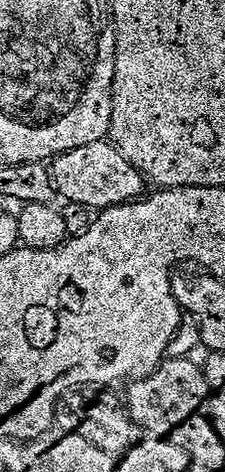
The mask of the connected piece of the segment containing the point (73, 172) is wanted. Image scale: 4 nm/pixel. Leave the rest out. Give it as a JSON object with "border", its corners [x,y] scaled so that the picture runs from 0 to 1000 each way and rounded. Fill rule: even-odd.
{"border":[[[378,299],[333,311],[307,311],[253,326],[222,345],[227,390],[253,415],[307,422],[320,430],[342,430],[356,439],[427,439],[458,443],[471,439],[516,439],[529,430],[596,426],[644,411],[649,381],[622,364],[556,341],[533,328],[533,318],[493,301],[467,299]]]}

